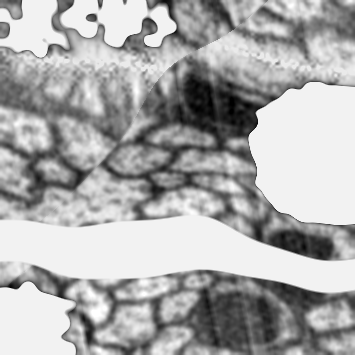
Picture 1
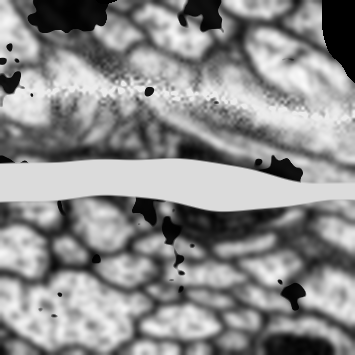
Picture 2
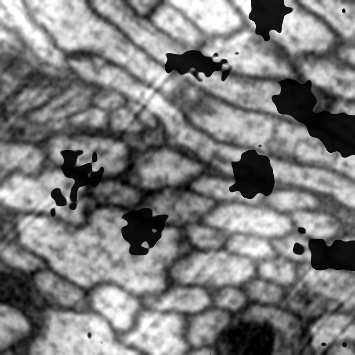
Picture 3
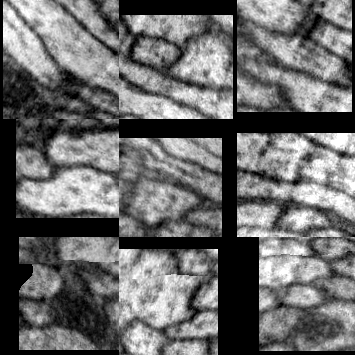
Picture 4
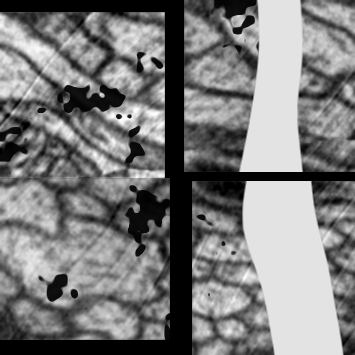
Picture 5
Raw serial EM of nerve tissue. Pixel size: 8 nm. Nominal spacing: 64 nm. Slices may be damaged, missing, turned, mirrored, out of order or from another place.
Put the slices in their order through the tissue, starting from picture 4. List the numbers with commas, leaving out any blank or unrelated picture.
4, 3, 5, 1, 2

